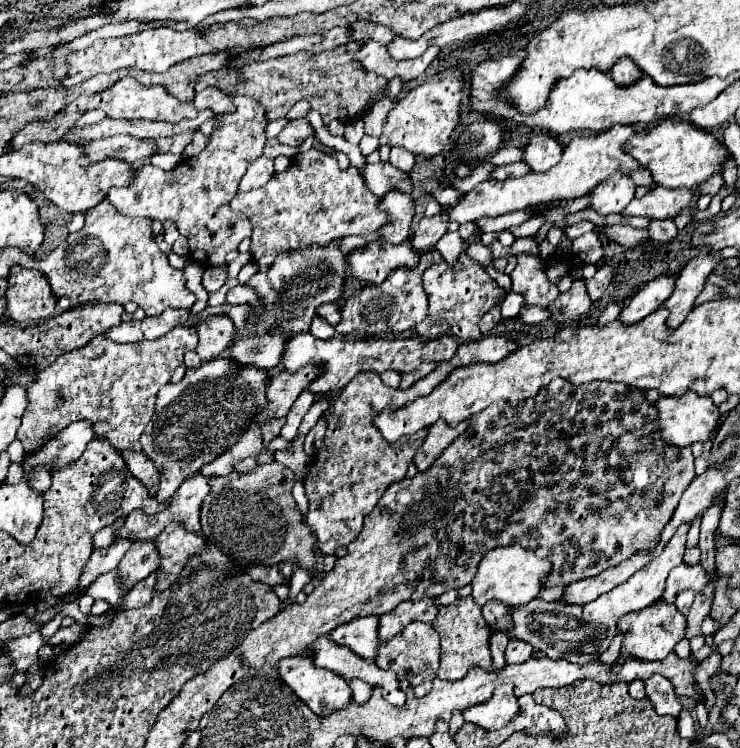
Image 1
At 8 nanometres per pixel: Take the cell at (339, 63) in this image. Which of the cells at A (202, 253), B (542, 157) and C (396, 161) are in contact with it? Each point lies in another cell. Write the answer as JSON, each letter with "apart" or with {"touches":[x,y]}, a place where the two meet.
{"A":{"touches":[261,106]},"B":"apart","C":"apart"}

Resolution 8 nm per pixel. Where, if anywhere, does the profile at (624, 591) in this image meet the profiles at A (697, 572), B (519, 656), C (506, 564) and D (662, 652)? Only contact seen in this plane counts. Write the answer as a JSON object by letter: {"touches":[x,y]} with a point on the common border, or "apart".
{"A":{"touches":[667,579]},"B":{"touches":[525,642]},"C":{"touches":[524,604]},"D":{"touches":[632,612]}}

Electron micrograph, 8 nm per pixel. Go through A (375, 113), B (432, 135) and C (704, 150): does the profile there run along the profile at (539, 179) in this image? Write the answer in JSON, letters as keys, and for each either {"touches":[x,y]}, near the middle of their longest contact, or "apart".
{"A":"apart","B":"apart","C":{"touches":[628,152]}}

